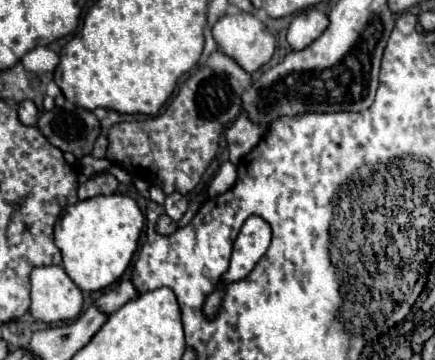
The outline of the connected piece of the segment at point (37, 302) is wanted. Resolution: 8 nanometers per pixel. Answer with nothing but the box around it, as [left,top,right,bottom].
[30,266,82,322]

